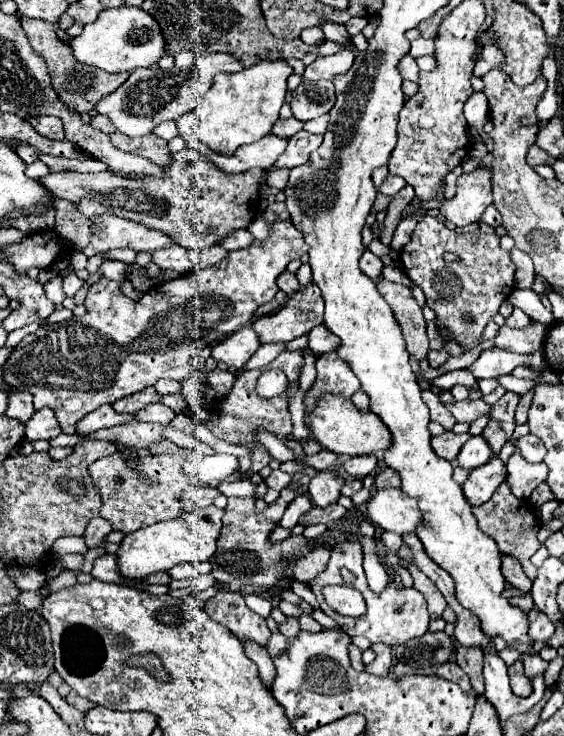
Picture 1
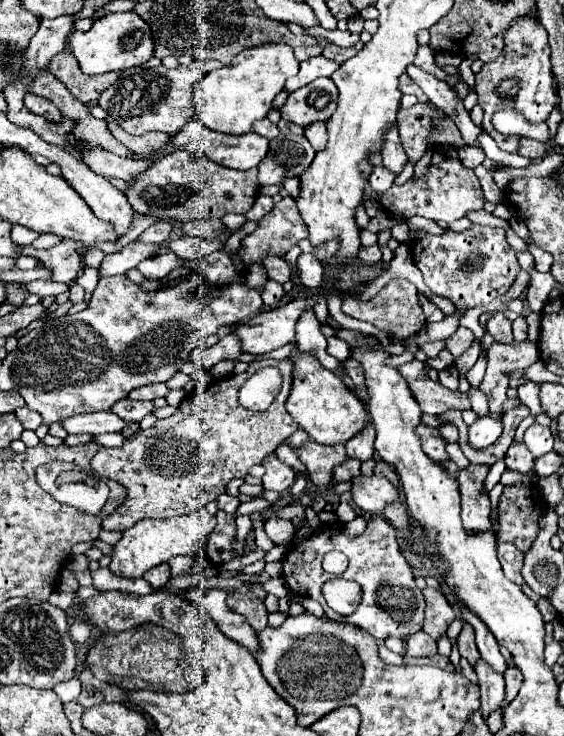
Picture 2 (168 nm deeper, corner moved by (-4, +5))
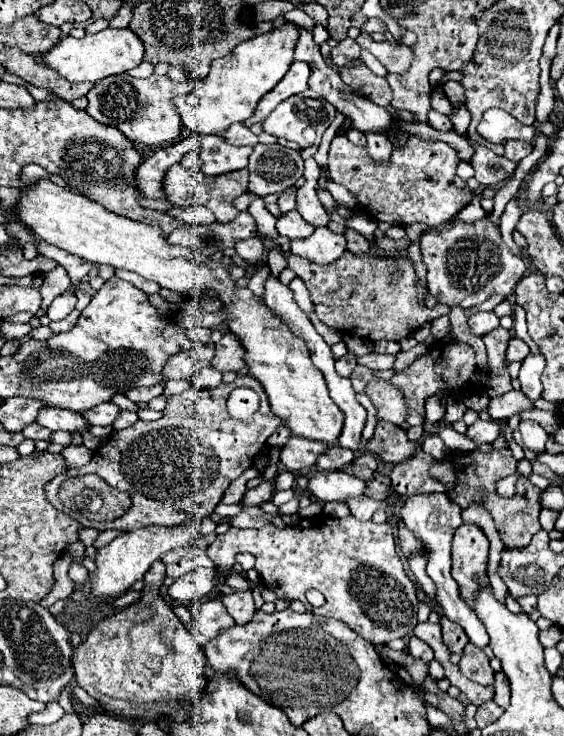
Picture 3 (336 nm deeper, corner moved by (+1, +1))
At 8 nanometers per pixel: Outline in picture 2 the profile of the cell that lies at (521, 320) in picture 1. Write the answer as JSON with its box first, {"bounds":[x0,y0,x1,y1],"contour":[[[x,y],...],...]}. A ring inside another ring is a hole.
{"bounds":[512,316,528,342],"contour":[[[520,316],[516,322],[512,322],[512,334],[514,334],[514,340],[516,342],[524,342],[528,336],[526,336],[526,320],[524,316]]]}

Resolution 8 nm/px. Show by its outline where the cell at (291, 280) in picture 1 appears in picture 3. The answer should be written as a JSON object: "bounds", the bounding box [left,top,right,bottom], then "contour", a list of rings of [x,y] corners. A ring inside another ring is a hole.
{"bounds":[235,236,265,266],"contour":[[[253,236],[249,240],[239,240],[235,242],[235,250],[237,254],[247,260],[247,262],[255,262],[257,266],[263,264],[263,254],[265,254],[265,246],[263,240],[259,236]]]}

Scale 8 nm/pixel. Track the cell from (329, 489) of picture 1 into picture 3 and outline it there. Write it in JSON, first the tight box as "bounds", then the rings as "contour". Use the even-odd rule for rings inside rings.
{"bounds":[281,436,331,470],"contour":[[[291,436],[289,442],[281,448],[281,464],[287,470],[311,470],[317,464],[317,458],[325,454],[331,446],[325,442],[307,440],[301,436]]]}

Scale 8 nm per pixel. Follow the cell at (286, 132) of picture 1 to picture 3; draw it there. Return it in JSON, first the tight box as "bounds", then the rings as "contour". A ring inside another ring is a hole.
{"bounds":[221,124,259,146],"contour":[[[231,124],[231,128],[223,132],[221,136],[227,138],[235,146],[255,146],[259,142],[257,136],[245,124]]]}

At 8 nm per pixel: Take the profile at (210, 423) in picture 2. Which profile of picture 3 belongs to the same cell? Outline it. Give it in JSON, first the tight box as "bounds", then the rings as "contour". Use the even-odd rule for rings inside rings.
{"bounds":[67,374,283,532],"contour":[[[245,374],[231,384],[221,384],[217,388],[189,388],[183,394],[171,396],[163,418],[155,422],[137,420],[133,426],[113,432],[109,442],[93,454],[89,464],[71,468],[67,474],[97,474],[105,482],[111,482],[111,486],[131,494],[133,506],[125,512],[125,516],[113,522],[93,521],[87,527],[97,528],[101,532],[127,532],[145,524],[175,526],[189,518],[209,516],[219,504],[229,482],[239,478],[253,464],[267,438],[281,424],[283,422],[269,406],[263,384],[251,374]],[[237,386],[255,388],[261,396],[259,412],[255,412],[251,420],[233,420],[227,414],[225,402]]]}

